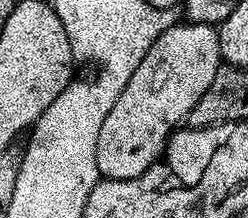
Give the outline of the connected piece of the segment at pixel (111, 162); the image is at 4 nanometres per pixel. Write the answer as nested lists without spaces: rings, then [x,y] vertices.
[[[177,23],[162,31],[146,51],[146,59],[134,67],[130,83],[114,99],[114,107],[98,131],[96,158],[104,179],[134,179],[161,160],[160,152],[173,133],[187,122],[194,103],[206,95],[222,64],[220,35],[213,26]]]

